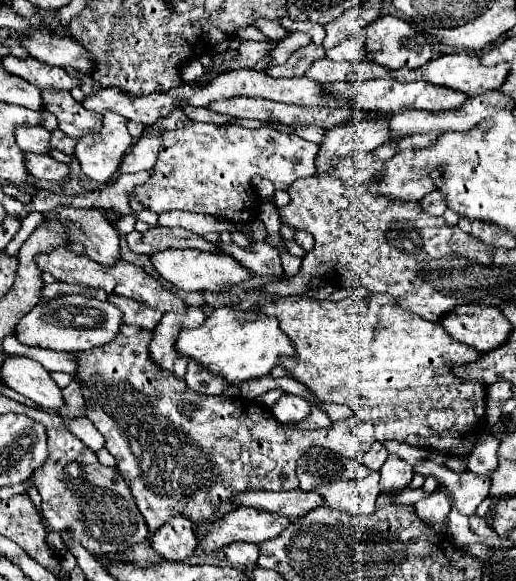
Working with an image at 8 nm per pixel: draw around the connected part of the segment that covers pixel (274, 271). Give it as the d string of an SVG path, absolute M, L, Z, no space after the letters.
M219 243L233 259L237 259L243 267L251 269L255 275L281 275L281 259L279 251L273 247L261 245L255 251L241 249L239 245L223 245Z

